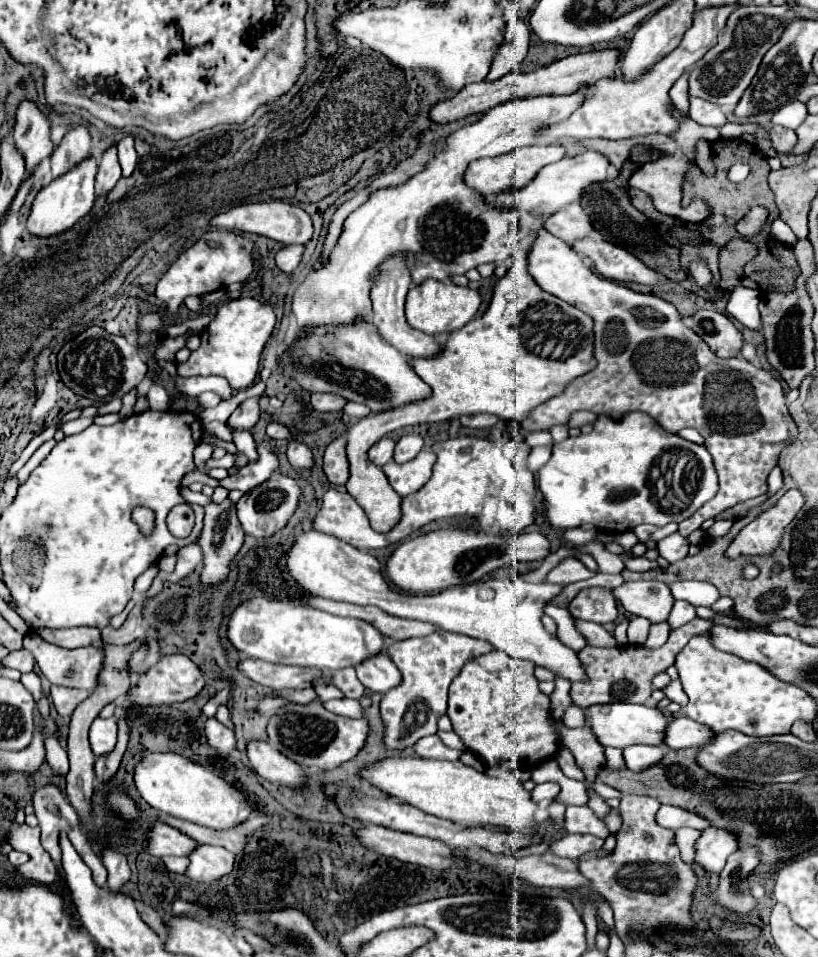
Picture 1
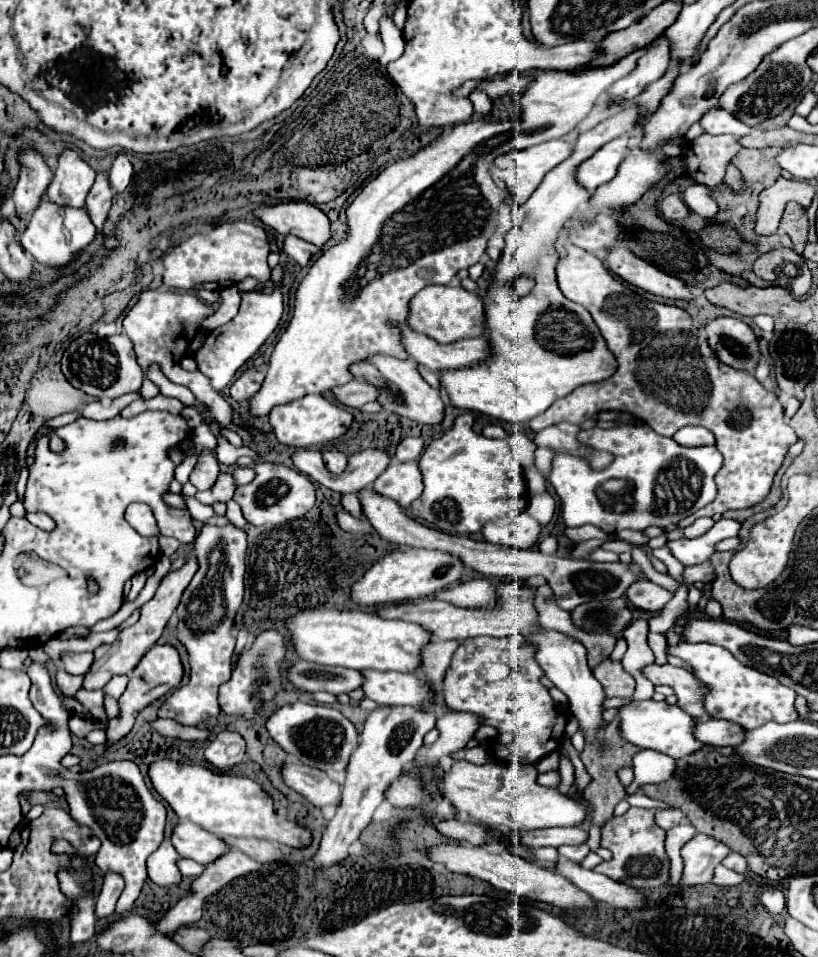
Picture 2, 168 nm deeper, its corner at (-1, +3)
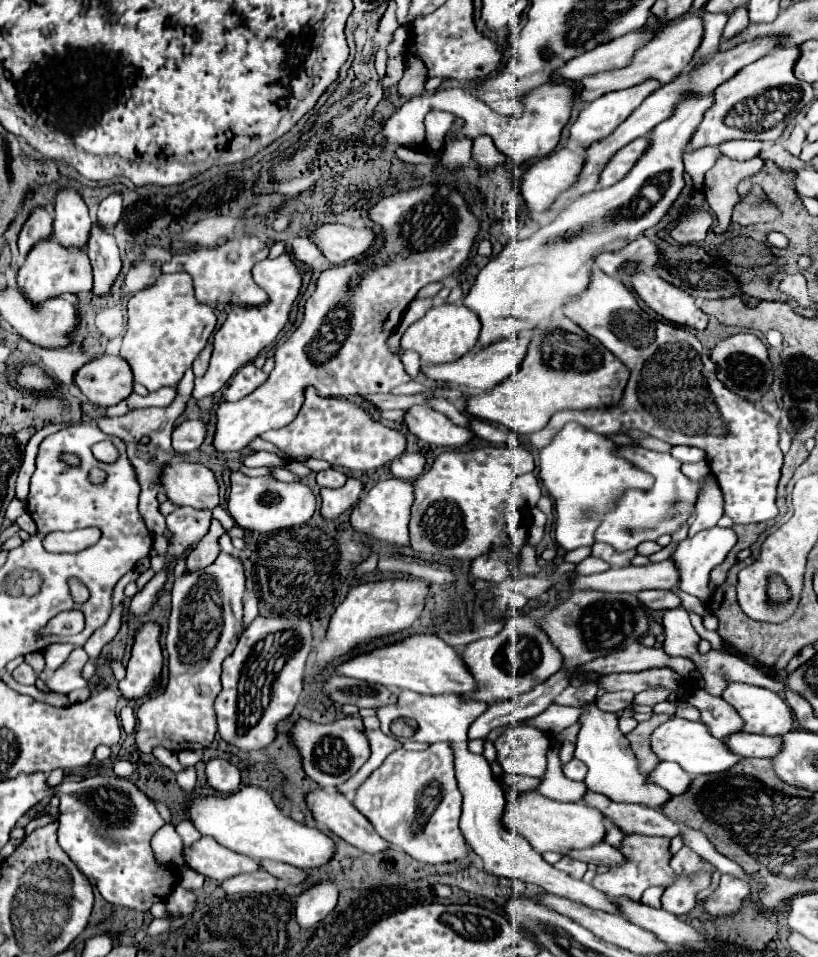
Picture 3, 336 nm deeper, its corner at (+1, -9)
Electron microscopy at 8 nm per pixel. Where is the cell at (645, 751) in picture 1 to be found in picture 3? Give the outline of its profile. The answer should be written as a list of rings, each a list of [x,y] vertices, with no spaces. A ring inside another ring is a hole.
[[[659,762],[657,764],[657,768],[647,776],[653,784],[659,784],[661,788],[665,788],[667,792],[671,792],[673,796],[675,794],[683,794],[687,788],[689,788],[689,784],[691,784],[691,780],[693,780],[693,776],[691,774],[687,774],[679,764],[675,764],[675,762]]]

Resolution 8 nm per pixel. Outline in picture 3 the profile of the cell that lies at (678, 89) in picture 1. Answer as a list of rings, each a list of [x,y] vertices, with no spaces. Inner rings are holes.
[[[713,146],[685,152],[685,172],[691,176],[695,190],[701,190],[703,176],[715,164],[715,160],[717,160],[719,154],[721,152],[717,148],[713,148]]]

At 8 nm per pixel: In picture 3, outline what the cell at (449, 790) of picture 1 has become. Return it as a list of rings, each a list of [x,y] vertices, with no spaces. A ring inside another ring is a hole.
[[[505,786],[507,794],[507,808],[503,814],[503,824],[521,834],[527,842],[531,842],[533,850],[543,852],[559,852],[565,854],[571,848],[587,848],[603,840],[605,826],[603,826],[603,814],[595,808],[589,808],[579,802],[555,802],[549,800],[537,792],[515,792],[511,786]]]

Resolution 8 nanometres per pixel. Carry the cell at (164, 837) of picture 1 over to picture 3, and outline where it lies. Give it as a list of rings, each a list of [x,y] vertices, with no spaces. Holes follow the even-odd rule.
[[[201,836],[191,846],[183,848],[183,860],[195,872],[213,878],[215,882],[223,882],[241,872],[255,872],[259,862],[249,856],[237,854],[221,844],[217,844],[209,836]]]

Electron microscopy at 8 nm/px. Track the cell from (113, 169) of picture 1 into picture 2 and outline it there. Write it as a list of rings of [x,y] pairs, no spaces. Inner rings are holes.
[[[97,174],[97,180],[87,196],[87,206],[85,206],[97,232],[103,230],[103,224],[105,224],[109,208],[111,208],[111,200],[113,200],[113,190],[109,188],[107,174]]]

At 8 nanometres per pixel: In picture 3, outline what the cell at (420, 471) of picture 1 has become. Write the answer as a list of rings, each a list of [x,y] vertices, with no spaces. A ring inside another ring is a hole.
[[[389,478],[383,482],[377,482],[367,496],[363,496],[355,506],[351,514],[351,524],[355,530],[365,532],[367,538],[383,540],[387,544],[399,544],[405,546],[409,542],[409,518],[411,518],[411,506],[413,506],[415,494],[413,494],[413,484],[409,480],[397,480]]]

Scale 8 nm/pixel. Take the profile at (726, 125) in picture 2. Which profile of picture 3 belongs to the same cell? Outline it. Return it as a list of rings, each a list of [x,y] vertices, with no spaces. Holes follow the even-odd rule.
[[[727,140],[717,146],[725,156],[735,158],[735,160],[749,160],[759,154],[761,142],[751,142],[751,140]]]

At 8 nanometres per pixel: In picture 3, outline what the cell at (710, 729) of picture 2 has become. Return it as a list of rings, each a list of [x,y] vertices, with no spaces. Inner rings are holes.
[[[735,732],[725,738],[727,748],[743,758],[771,758],[781,748],[779,736],[759,736],[759,734],[747,734],[747,732]]]

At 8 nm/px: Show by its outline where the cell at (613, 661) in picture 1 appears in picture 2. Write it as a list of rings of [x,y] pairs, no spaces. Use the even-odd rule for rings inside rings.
[[[603,660],[595,670],[593,670],[595,678],[601,682],[607,698],[613,696],[625,696],[631,698],[635,692],[635,678],[623,670],[621,662],[611,662],[611,660]]]

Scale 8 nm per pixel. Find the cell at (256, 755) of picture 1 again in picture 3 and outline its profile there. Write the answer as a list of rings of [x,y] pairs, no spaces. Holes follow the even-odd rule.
[[[315,788],[315,792],[309,790],[305,794],[305,804],[311,810],[315,822],[319,822],[323,828],[335,832],[337,836],[341,836],[343,840],[347,840],[355,848],[359,848],[363,852],[369,852],[369,854],[375,854],[375,852],[381,852],[381,850],[389,848],[389,844],[375,832],[375,828],[371,828],[371,822],[339,790],[327,790],[327,788]]]

